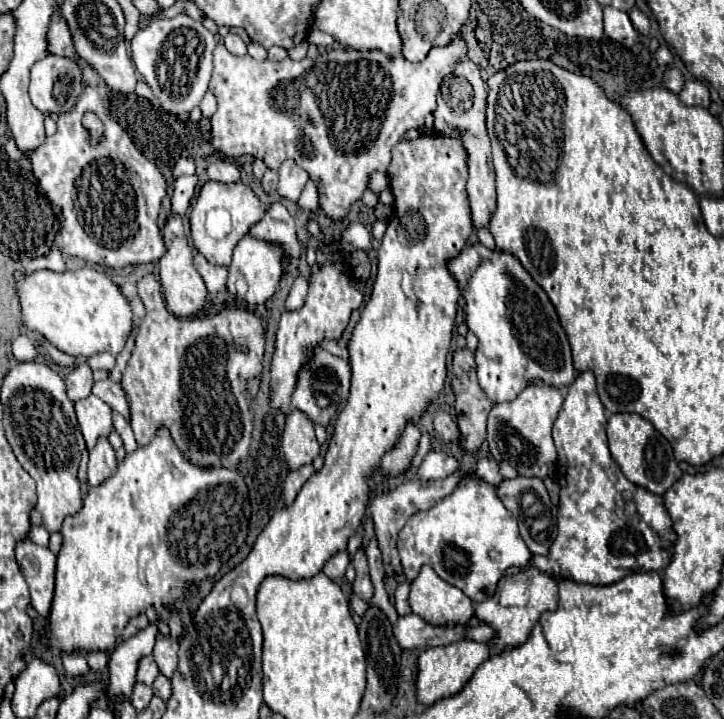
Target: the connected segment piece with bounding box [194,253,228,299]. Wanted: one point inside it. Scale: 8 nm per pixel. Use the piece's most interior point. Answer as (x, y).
(215, 277)

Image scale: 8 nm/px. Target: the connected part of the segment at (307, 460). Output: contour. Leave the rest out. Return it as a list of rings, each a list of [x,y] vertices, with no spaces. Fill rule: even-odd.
[[[296,409],[286,417],[282,451],[290,471],[296,471],[302,465],[310,465],[320,453],[312,421]]]

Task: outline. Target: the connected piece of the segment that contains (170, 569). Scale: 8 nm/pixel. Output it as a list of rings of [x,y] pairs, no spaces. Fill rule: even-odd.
[[[160,427],[158,433],[154,435],[154,439],[144,445],[138,447],[134,453],[128,453],[120,463],[116,473],[104,481],[102,485],[94,487],[88,491],[82,509],[74,515],[74,517],[66,517],[64,525],[62,525],[62,549],[58,553],[58,575],[56,575],[56,591],[54,591],[54,601],[52,601],[52,611],[48,617],[48,637],[44,639],[46,645],[50,647],[58,647],[66,653],[72,651],[112,651],[124,631],[124,627],[128,625],[128,619],[132,619],[132,615],[140,615],[144,613],[150,605],[152,607],[164,607],[164,603],[176,603],[180,599],[184,599],[184,591],[188,591],[188,587],[198,585],[210,577],[214,577],[220,571],[220,565],[226,563],[232,555],[238,553],[238,549],[244,545],[246,535],[248,535],[248,525],[250,525],[250,515],[252,515],[252,507],[250,507],[250,495],[248,495],[248,485],[242,477],[242,473],[238,469],[228,469],[228,467],[200,467],[192,461],[188,461],[188,457],[184,455],[184,451],[180,451],[176,447],[176,443],[172,443],[172,437],[168,435],[166,427]]]

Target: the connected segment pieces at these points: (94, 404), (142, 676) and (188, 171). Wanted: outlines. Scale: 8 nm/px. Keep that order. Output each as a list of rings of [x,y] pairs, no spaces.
[[[90,395],[88,399],[76,401],[76,415],[80,423],[80,431],[86,439],[86,449],[90,451],[100,437],[108,437],[112,433],[112,409],[98,399],[96,395]]]
[[[152,654],[144,655],[144,659],[140,659],[138,663],[138,673],[136,673],[136,681],[138,683],[146,683],[146,685],[152,685],[154,679],[158,677],[158,665],[154,661]]]
[[[178,159],[176,165],[174,165],[174,169],[172,169],[174,177],[180,177],[180,175],[192,175],[194,171],[196,171],[196,165],[194,165],[192,159]]]

